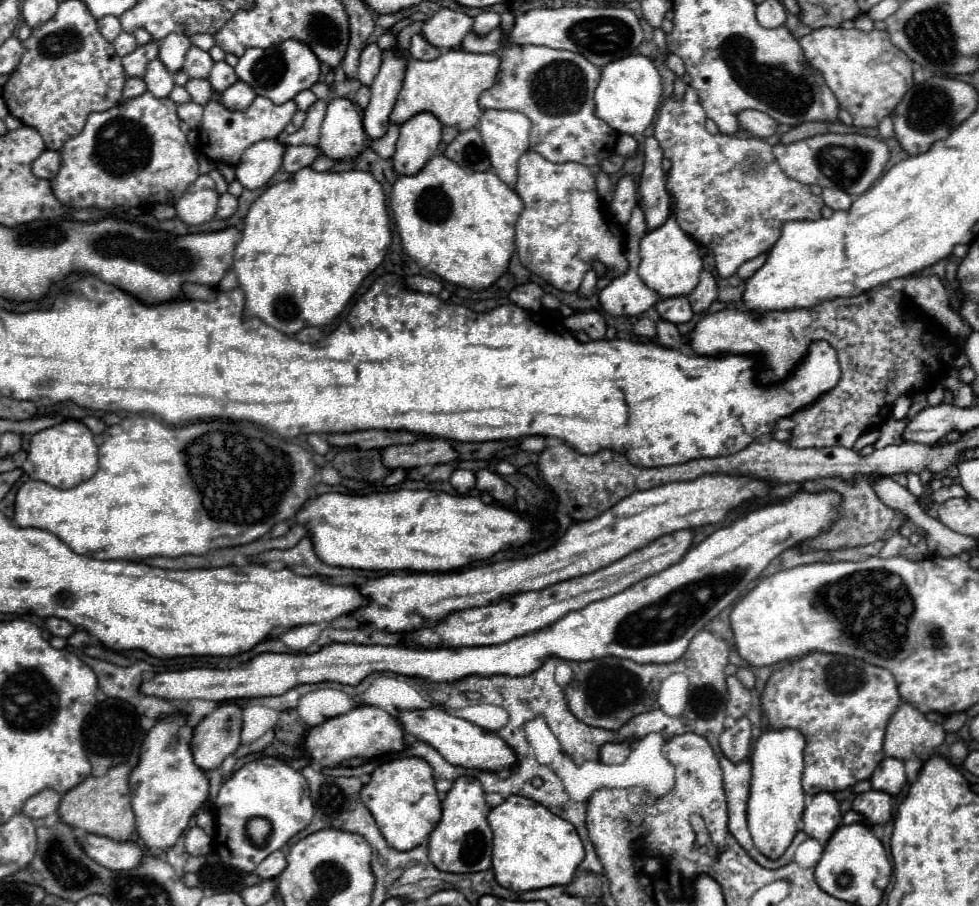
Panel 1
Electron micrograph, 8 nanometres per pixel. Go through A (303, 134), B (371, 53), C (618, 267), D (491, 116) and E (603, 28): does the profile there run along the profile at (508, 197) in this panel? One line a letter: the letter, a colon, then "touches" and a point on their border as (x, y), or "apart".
A: apart
B: apart
C: touches (517, 218)
D: touches (500, 179)
E: apart

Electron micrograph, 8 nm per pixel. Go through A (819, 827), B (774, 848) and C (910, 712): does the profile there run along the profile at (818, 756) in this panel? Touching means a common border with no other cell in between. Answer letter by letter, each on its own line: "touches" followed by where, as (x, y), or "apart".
A: touches (821, 792)
B: touches (803, 752)
C: touches (886, 727)

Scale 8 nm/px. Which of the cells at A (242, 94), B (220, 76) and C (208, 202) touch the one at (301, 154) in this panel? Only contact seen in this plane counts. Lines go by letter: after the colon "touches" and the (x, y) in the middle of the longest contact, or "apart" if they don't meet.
A: apart
B: apart
C: apart

